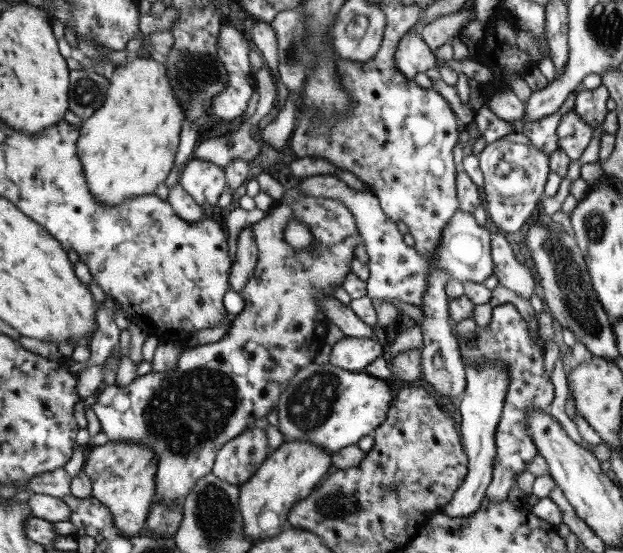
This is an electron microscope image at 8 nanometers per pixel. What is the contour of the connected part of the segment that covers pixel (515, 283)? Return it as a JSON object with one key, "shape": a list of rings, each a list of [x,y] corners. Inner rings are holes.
{"shape":[[[503,232],[493,233],[492,257],[494,275],[498,278],[501,289],[514,290],[528,299],[530,294],[538,293],[536,276],[531,276],[531,271],[517,258]]]}

